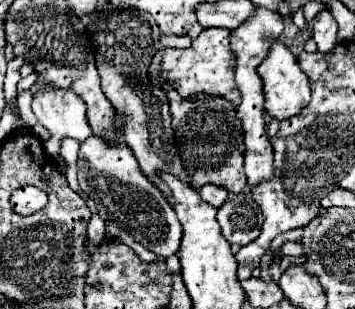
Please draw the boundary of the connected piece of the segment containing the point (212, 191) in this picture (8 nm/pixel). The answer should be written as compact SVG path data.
M204 185L200 189L200 197L210 205L220 207L228 199L228 191L222 191L222 187L216 187L216 185Z

